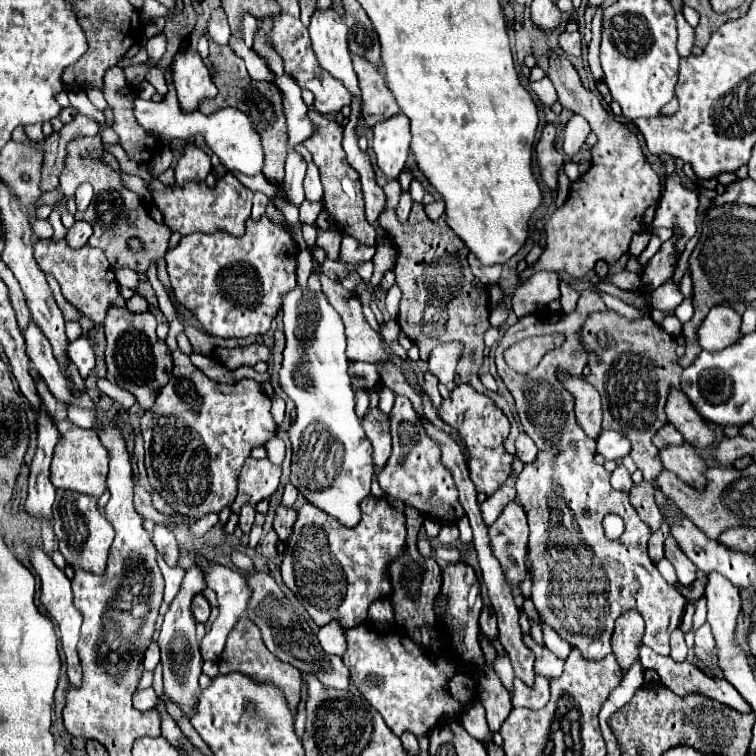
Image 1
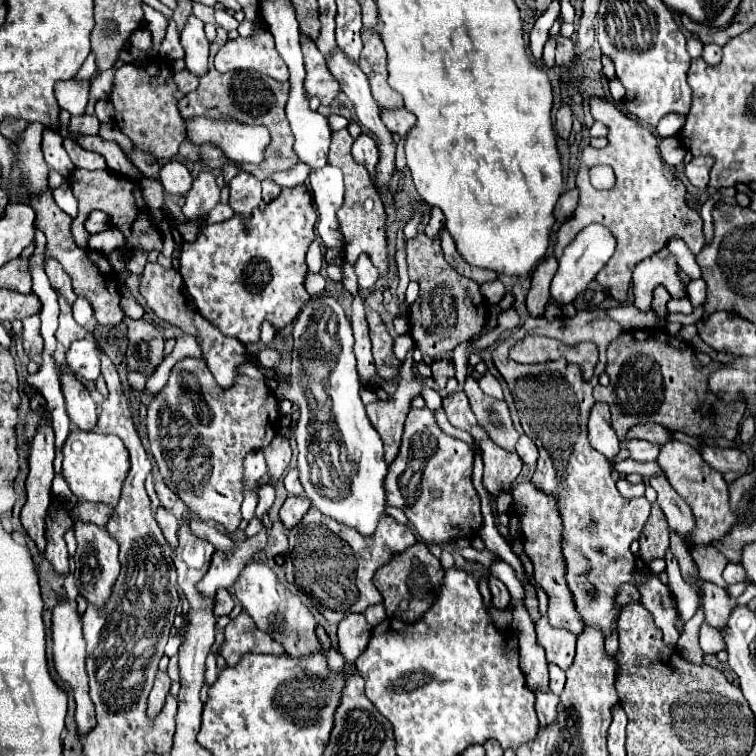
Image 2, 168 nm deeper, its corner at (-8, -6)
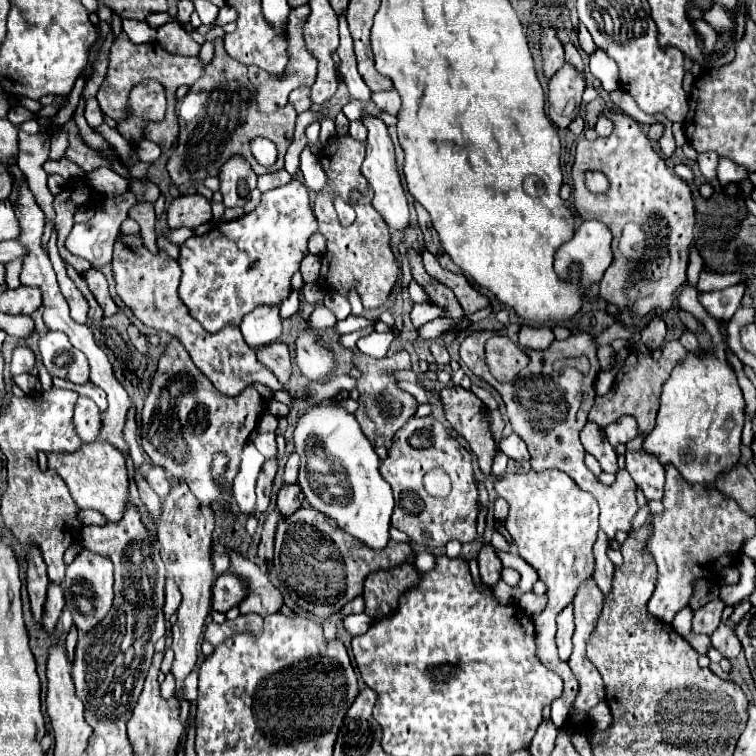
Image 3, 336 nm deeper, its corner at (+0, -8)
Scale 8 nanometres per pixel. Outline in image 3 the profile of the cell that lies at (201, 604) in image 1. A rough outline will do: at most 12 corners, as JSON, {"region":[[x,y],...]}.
{"region":[[234,572],[214,582],[212,608],[228,612],[238,606],[248,584]]}

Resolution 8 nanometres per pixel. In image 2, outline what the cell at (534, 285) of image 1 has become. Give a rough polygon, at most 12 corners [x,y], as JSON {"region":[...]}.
{"region":[[590,224],[564,248],[550,284],[574,298],[614,254],[610,230]]}

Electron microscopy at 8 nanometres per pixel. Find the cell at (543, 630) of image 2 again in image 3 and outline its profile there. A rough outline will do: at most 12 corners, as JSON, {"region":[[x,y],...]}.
{"region":[[568,604],[558,614],[556,644],[562,660],[572,654],[574,612]]}

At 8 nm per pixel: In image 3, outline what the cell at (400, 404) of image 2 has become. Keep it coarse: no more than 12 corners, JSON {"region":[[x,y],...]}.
{"region":[[398,350],[374,360],[352,356],[356,416],[386,460],[396,430],[416,414],[416,398],[396,386],[396,372],[412,368]]}

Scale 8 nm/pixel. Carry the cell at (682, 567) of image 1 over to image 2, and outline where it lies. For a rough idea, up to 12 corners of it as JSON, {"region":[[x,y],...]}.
{"region":[[696,580],[706,622],[726,624],[732,600],[724,588]]}

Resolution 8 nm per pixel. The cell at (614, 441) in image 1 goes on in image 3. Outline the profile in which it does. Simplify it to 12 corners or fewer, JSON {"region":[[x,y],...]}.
{"region":[[724,342],[688,356],[644,440],[690,484],[740,460],[746,402]]}

